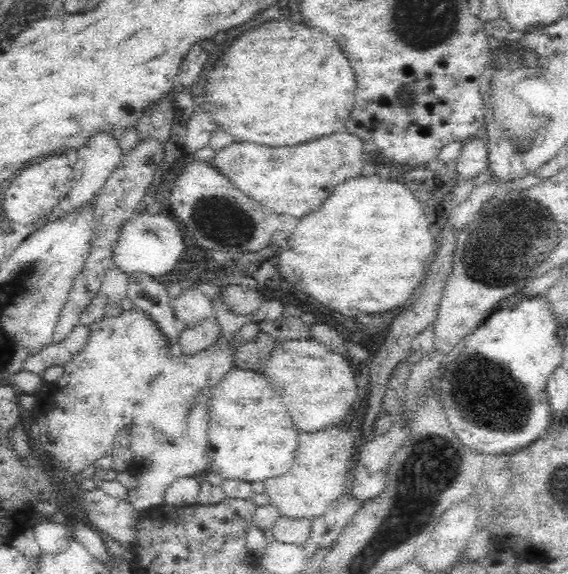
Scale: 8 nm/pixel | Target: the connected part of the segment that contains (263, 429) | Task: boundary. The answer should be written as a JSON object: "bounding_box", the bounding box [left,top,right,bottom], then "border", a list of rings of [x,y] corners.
{"bounding_box":[208,368,298,481],"border":[[[238,368],[230,370],[230,374],[216,384],[208,412],[208,470],[214,470],[223,480],[265,481],[284,474],[294,464],[298,430],[286,414],[282,398],[270,388],[262,374]]]}

